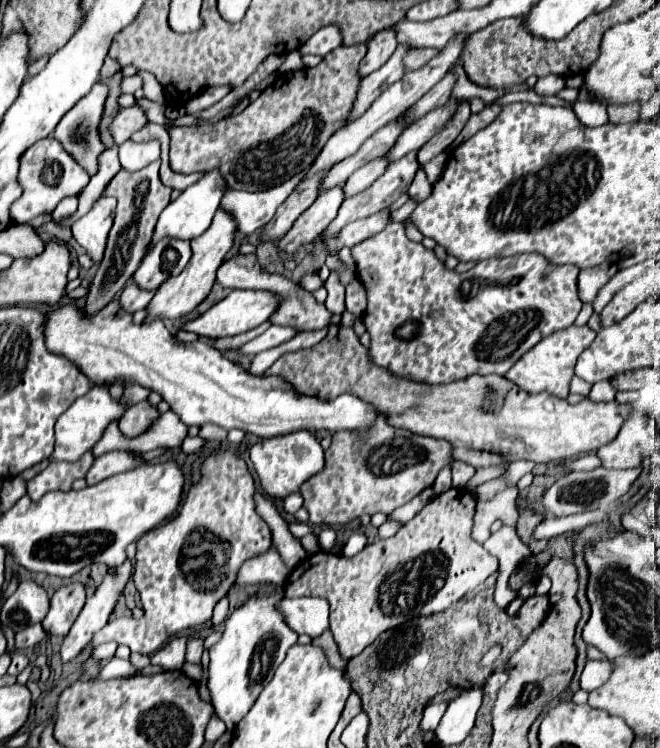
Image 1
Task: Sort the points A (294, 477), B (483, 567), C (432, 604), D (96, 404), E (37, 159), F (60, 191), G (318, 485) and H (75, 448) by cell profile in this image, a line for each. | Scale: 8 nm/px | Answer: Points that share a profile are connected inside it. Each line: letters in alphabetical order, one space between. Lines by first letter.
A
B C
D H
E F
G

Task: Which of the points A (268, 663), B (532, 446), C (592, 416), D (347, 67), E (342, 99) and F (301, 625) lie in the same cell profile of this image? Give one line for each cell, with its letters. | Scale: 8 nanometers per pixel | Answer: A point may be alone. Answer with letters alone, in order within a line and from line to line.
A
B C
D E
F

